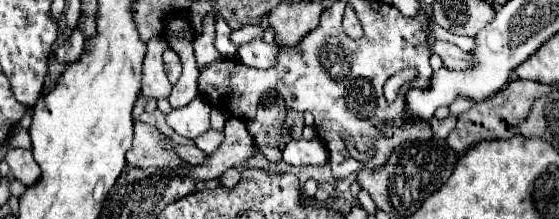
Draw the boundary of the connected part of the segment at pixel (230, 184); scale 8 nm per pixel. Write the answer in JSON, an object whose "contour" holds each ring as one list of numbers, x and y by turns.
{"contour":[[231,167,231,169,227,169,223,175,219,175,217,179,219,179,219,185,221,185,221,187,225,187,225,189,233,189,233,187,239,183,241,173,239,173,235,167]]}

